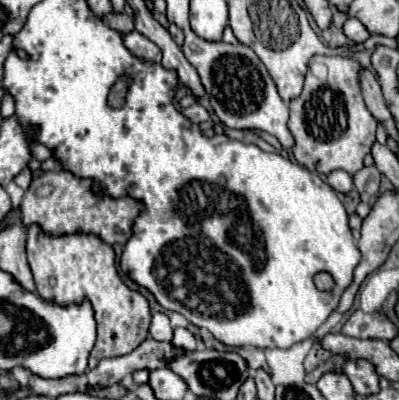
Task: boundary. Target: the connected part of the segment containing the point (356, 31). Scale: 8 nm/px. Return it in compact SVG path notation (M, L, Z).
M348 18L344 24L344 34L352 40L352 42L366 42L370 38L370 32L366 30L366 26L356 20L356 18Z

